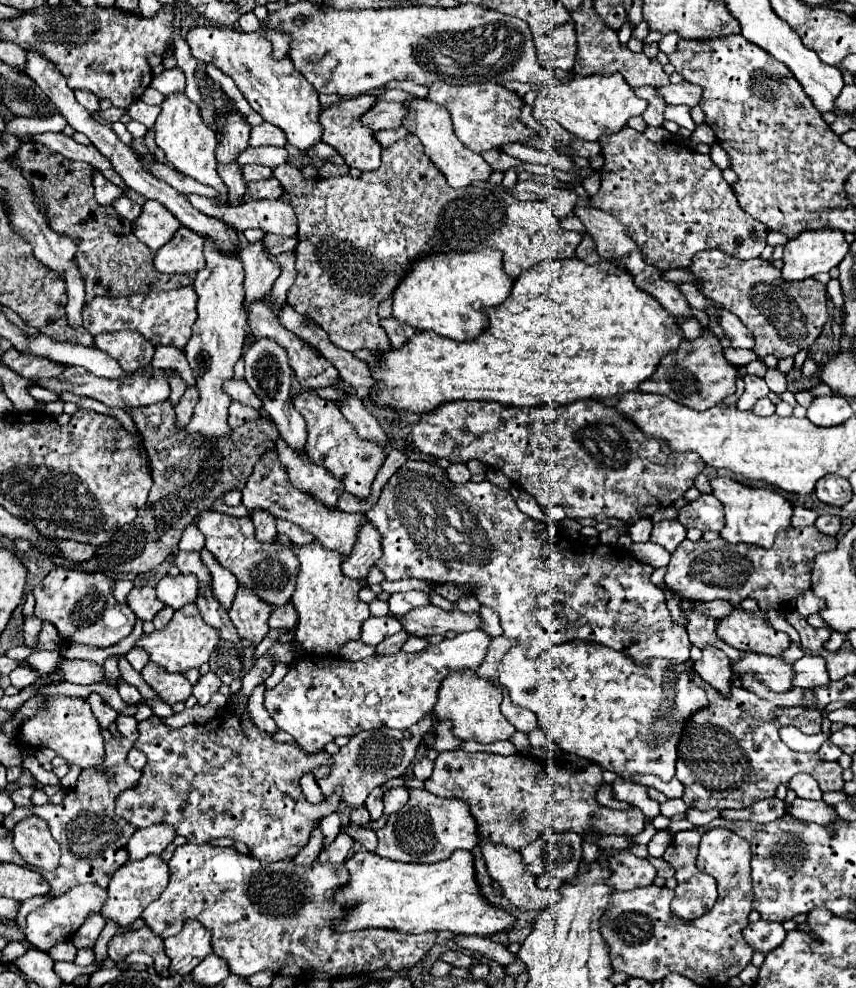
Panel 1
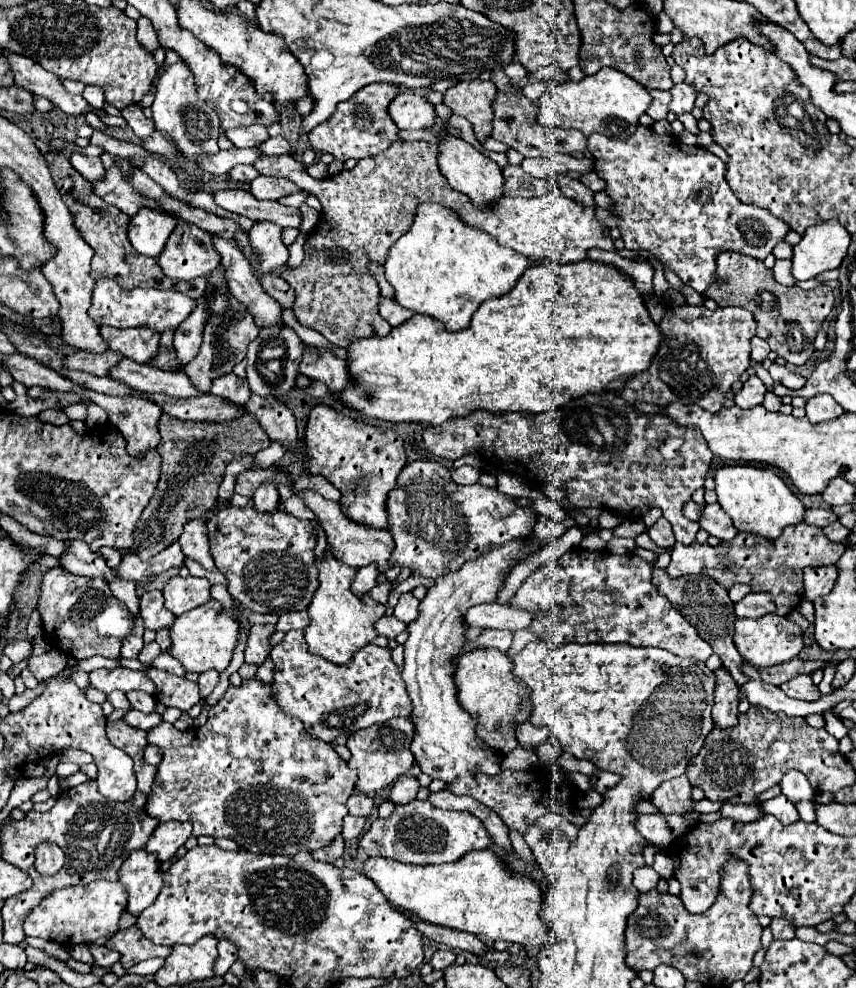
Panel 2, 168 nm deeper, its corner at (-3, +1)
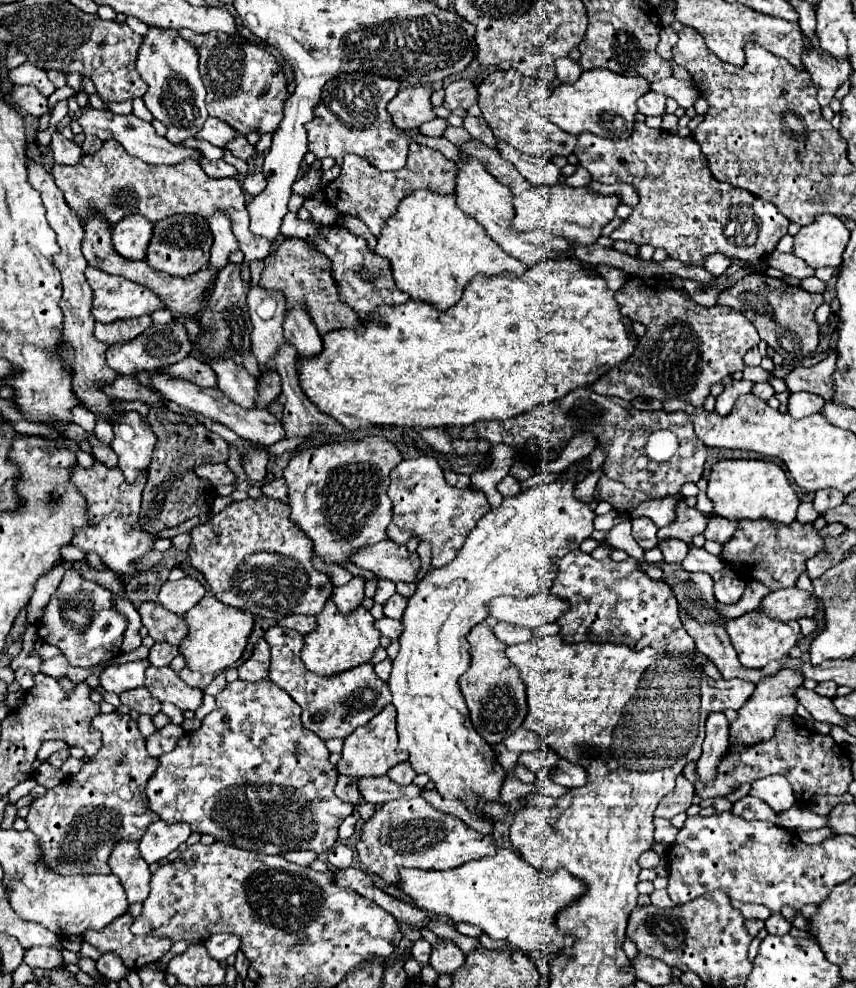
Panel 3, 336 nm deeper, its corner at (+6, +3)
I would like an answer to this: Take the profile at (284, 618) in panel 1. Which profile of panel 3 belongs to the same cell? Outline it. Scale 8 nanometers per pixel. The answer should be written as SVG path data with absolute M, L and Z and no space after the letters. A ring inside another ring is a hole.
M297 614L283 618L279 624L285 626L285 628L291 628L291 630L297 630L301 634L309 634L309 632L313 632L317 628L315 616L297 616Z

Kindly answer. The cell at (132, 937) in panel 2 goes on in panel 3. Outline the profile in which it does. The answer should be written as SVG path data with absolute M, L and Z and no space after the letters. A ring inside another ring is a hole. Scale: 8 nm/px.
M127 912L125 916L113 920L113 924L109 924L109 928L103 928L101 932L85 932L83 940L95 946L101 954L107 952L117 954L123 960L123 964L131 970L161 960L173 946L173 940L135 936L129 932L129 926L131 926L131 914Z

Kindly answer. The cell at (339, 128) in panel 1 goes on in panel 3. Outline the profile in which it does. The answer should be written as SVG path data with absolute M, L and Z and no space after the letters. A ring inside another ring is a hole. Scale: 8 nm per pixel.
M351 72L349 76L337 76L337 80L329 80L325 88L321 90L321 100L315 108L315 118L305 124L309 134L309 152L313 152L317 158L335 158L343 160L345 154L357 154L365 158L369 164L373 164L377 170L401 170L407 160L407 148L413 142L413 136L417 130L399 130L387 112L387 104L397 96L399 82L383 76L373 76L369 72Z

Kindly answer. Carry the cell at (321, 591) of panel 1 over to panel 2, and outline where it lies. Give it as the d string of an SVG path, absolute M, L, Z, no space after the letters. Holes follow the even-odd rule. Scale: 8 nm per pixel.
M324 554L322 558L316 558L318 566L318 590L314 592L314 598L308 606L310 624L304 630L304 638L308 644L308 650L312 654L318 654L334 664L346 664L356 650L372 642L378 634L374 630L374 622L384 616L386 606L372 600L368 594L358 598L350 590L350 582L356 574L354 568L346 566L344 562L336 560L330 554Z

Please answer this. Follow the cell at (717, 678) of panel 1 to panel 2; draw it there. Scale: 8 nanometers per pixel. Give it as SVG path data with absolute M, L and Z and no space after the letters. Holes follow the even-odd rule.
M726 666L714 670L716 676L716 692L714 692L714 708L712 718L718 726L728 728L738 722L738 694L740 688L730 676Z

